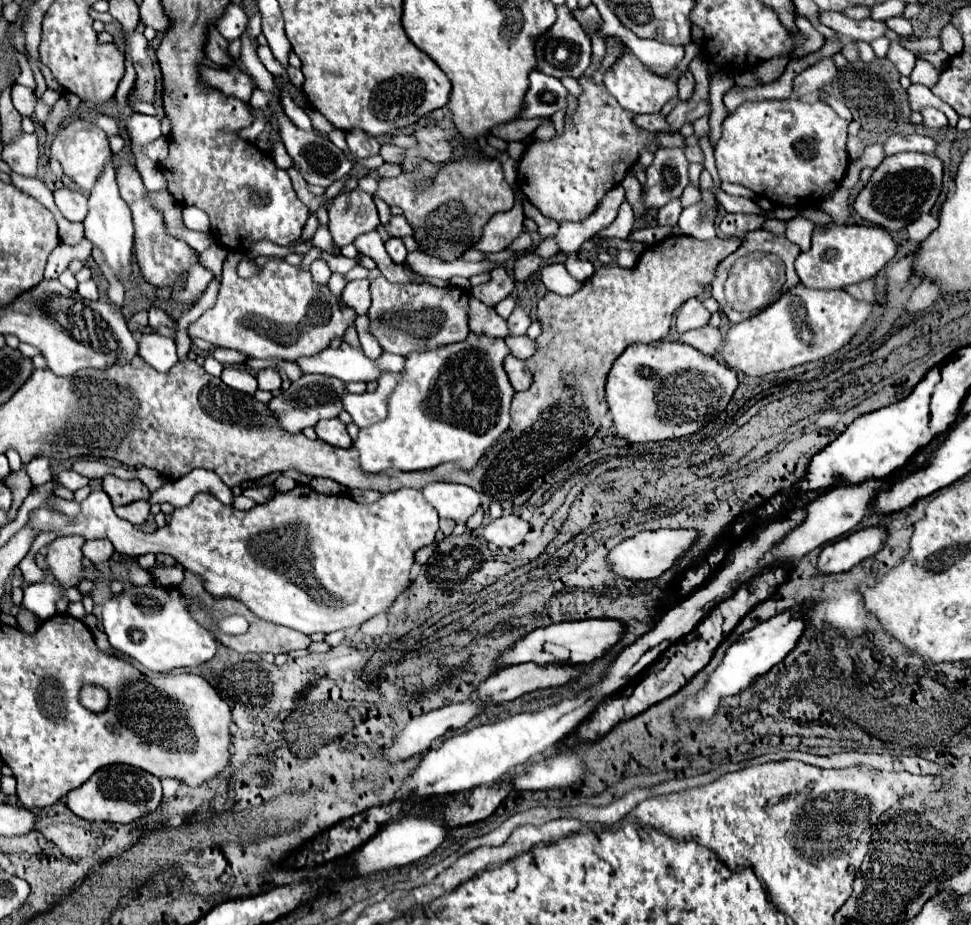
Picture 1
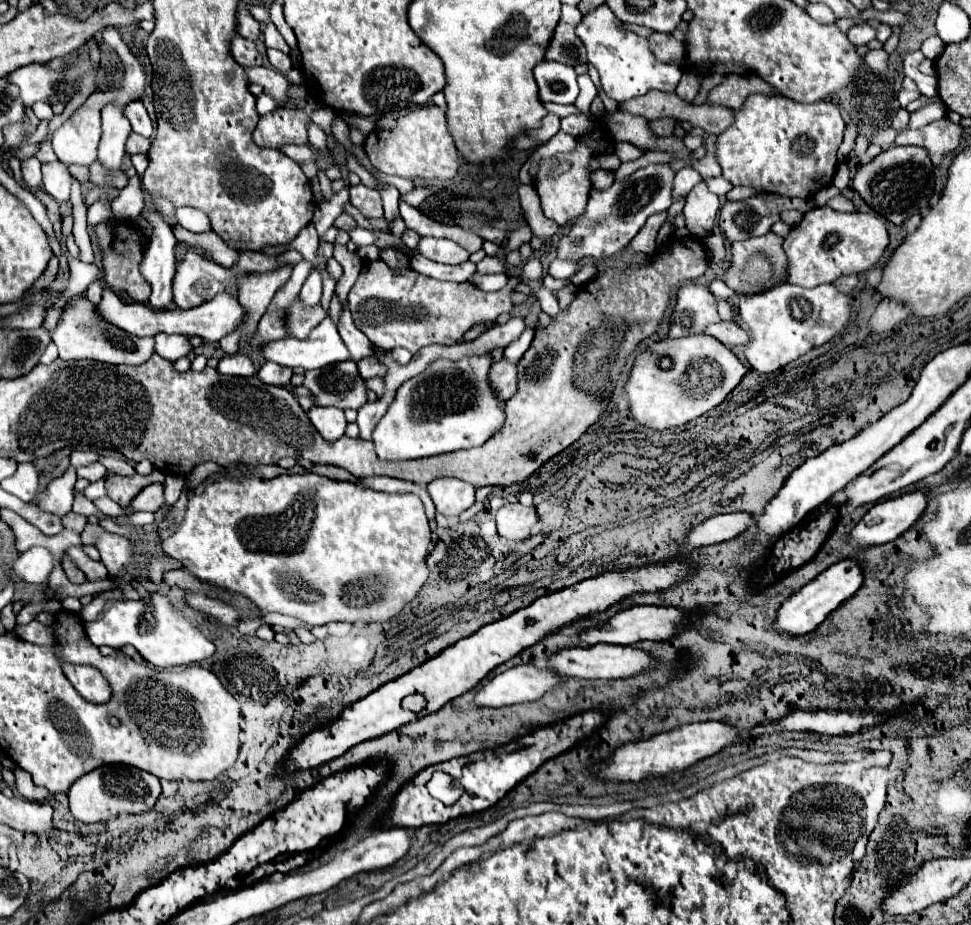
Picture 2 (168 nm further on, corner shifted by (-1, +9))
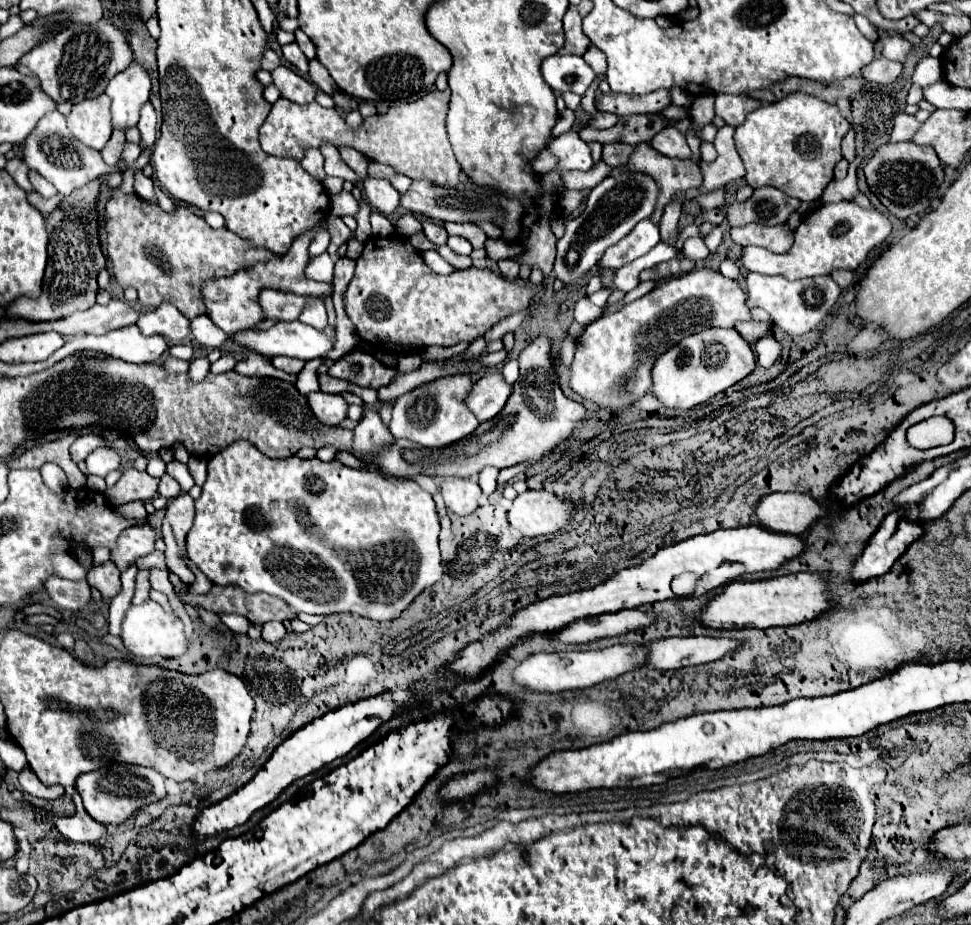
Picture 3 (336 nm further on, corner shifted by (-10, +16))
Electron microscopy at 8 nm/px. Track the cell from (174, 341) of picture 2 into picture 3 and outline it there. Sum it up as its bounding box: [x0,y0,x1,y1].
[191,316,229,348]

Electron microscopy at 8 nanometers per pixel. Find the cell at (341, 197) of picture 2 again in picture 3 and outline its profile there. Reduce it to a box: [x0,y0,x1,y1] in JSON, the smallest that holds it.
[231,320,333,362]

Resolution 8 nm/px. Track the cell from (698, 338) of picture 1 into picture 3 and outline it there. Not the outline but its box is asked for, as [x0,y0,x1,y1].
[735,320,771,342]

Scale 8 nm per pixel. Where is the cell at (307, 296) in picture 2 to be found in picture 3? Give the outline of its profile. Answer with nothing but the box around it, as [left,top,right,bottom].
[299,298,327,330]

